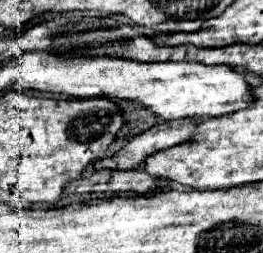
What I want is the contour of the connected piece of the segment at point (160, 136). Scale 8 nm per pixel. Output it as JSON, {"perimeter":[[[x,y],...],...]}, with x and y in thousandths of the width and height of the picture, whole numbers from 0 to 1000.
{"perimeter":[[[654,474],[654,482],[616,482],[578,498],[570,514],[510,538],[441,617],[441,664],[449,672],[487,672],[487,664],[525,664],[555,617],[669,577],[692,561],[730,514],[745,514],[753,474]]]}

